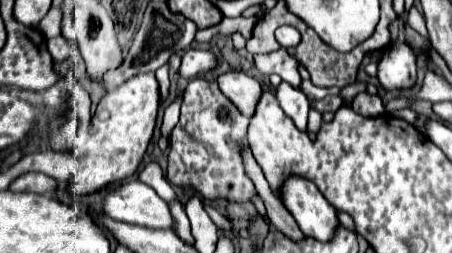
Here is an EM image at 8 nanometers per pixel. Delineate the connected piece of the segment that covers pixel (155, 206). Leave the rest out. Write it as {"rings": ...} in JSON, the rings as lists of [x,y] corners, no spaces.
{"rings":[[[131,179],[109,191],[103,199],[103,213],[115,221],[135,223],[151,229],[171,229],[173,217],[167,203],[145,183]]]}

